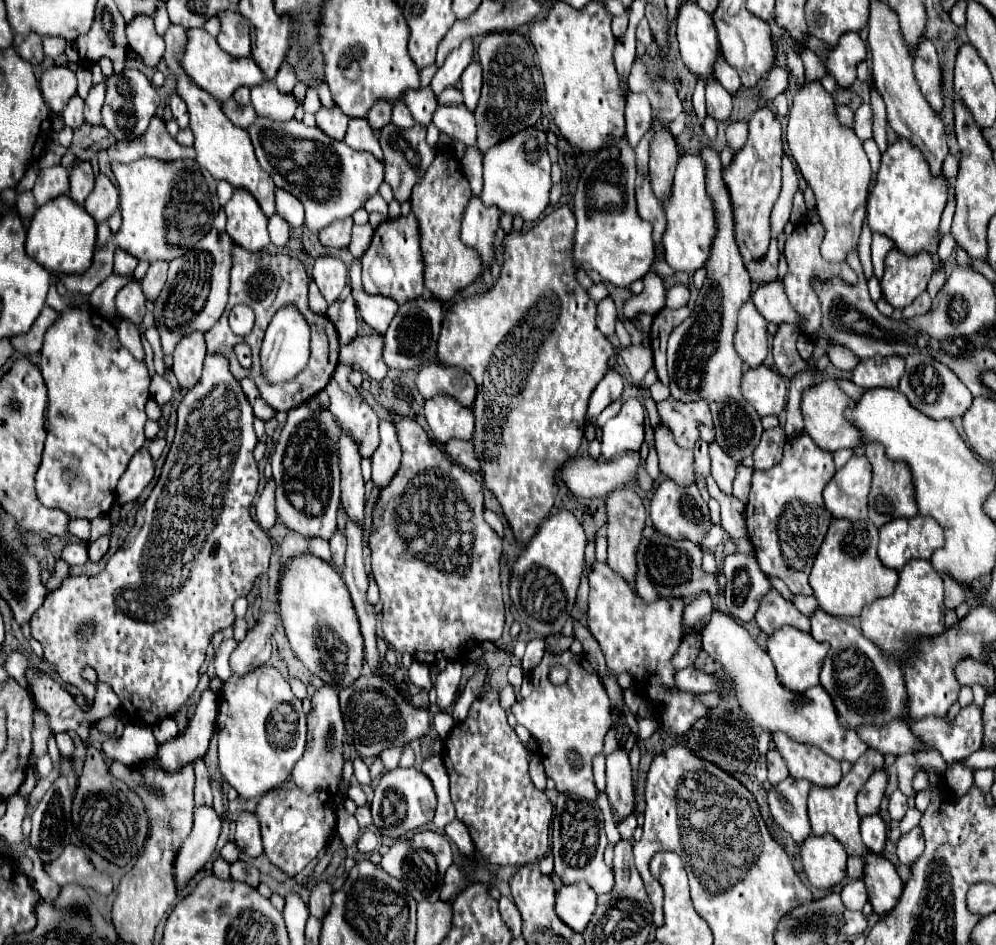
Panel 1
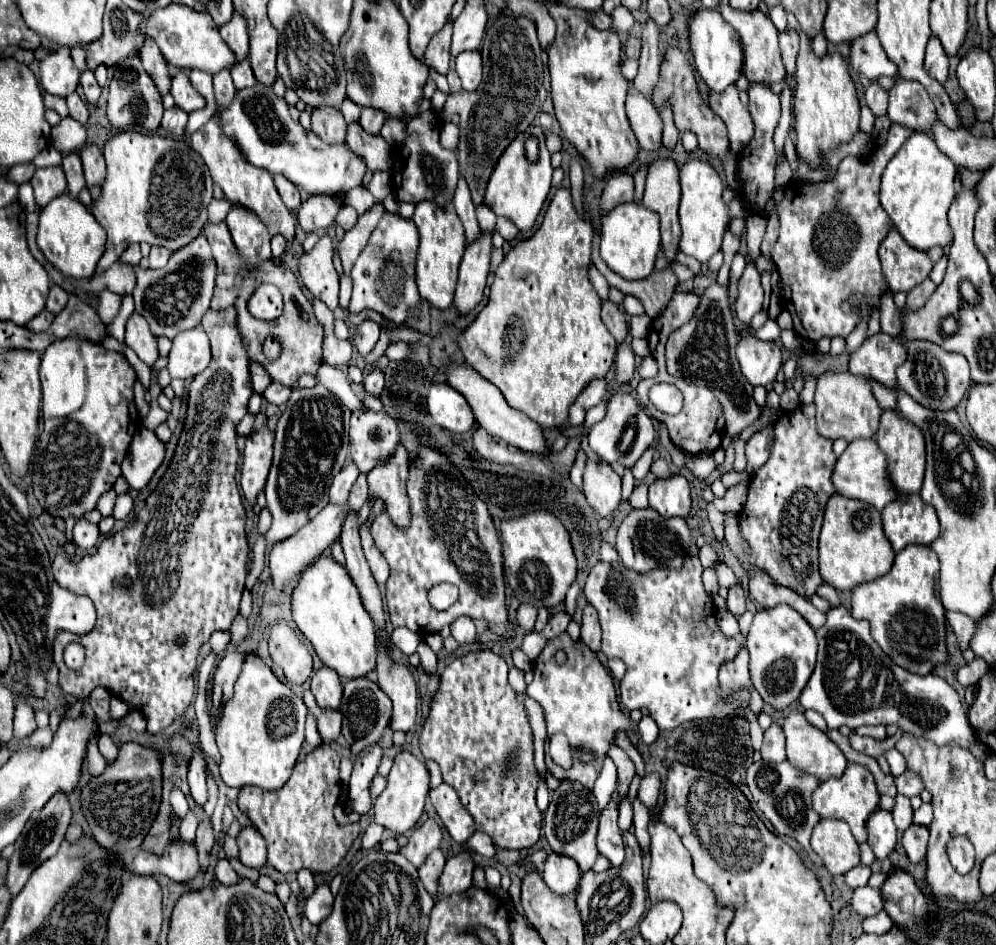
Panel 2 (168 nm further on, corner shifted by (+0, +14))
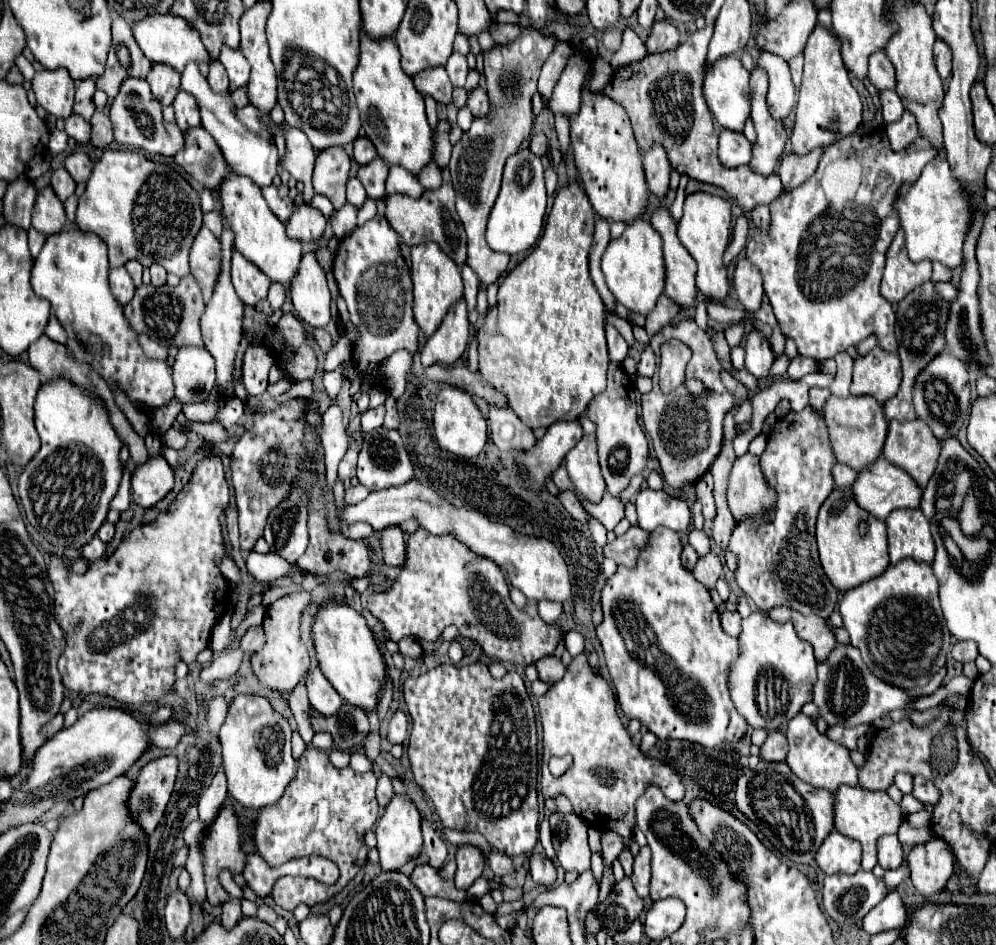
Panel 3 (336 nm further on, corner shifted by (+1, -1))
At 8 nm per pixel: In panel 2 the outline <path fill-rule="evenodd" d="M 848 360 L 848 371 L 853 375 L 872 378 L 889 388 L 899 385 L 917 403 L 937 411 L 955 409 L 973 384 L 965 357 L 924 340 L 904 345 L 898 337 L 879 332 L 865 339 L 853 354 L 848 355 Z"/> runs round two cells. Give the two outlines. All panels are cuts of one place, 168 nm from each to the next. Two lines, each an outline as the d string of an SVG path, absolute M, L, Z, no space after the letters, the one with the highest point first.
M879 332L848 355L848 371L893 388L897 385L897 368L906 358L906 346L898 337Z
M924 340L911 341L905 346L907 358L897 368L897 385L923 407L937 411L955 409L973 384L965 357Z

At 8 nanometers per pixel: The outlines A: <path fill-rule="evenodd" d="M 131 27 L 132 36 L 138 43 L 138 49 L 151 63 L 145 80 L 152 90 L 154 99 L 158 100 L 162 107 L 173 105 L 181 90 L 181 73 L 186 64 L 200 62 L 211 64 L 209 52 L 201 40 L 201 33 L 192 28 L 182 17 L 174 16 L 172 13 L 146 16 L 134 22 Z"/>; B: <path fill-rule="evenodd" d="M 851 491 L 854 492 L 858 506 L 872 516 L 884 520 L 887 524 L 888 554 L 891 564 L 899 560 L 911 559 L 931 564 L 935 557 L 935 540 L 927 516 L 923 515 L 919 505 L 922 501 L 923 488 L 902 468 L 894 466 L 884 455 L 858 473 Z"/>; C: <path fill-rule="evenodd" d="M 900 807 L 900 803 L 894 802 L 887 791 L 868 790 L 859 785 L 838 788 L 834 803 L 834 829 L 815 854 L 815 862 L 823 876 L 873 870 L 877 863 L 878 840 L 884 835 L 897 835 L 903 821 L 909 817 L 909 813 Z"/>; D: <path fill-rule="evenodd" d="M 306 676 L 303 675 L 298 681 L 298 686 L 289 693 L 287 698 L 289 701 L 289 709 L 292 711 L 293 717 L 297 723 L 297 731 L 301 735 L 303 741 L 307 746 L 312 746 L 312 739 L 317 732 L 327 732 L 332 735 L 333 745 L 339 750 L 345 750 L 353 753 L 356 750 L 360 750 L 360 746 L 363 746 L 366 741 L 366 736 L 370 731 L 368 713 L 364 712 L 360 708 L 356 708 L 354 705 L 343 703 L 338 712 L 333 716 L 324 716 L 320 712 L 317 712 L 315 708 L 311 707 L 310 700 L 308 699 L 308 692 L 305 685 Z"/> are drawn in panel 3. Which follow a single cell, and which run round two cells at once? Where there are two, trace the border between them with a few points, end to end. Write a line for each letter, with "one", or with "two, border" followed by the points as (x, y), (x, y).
A: two, border (151, 63), (166, 63), (180, 73)
B: two, border (918, 508), (896, 508), (885, 518), (885, 521)
C: two, border (834, 829), (859, 844), (861, 868)
D: two, border (310, 706), (307, 709), (307, 713), (309, 723), (315, 733)

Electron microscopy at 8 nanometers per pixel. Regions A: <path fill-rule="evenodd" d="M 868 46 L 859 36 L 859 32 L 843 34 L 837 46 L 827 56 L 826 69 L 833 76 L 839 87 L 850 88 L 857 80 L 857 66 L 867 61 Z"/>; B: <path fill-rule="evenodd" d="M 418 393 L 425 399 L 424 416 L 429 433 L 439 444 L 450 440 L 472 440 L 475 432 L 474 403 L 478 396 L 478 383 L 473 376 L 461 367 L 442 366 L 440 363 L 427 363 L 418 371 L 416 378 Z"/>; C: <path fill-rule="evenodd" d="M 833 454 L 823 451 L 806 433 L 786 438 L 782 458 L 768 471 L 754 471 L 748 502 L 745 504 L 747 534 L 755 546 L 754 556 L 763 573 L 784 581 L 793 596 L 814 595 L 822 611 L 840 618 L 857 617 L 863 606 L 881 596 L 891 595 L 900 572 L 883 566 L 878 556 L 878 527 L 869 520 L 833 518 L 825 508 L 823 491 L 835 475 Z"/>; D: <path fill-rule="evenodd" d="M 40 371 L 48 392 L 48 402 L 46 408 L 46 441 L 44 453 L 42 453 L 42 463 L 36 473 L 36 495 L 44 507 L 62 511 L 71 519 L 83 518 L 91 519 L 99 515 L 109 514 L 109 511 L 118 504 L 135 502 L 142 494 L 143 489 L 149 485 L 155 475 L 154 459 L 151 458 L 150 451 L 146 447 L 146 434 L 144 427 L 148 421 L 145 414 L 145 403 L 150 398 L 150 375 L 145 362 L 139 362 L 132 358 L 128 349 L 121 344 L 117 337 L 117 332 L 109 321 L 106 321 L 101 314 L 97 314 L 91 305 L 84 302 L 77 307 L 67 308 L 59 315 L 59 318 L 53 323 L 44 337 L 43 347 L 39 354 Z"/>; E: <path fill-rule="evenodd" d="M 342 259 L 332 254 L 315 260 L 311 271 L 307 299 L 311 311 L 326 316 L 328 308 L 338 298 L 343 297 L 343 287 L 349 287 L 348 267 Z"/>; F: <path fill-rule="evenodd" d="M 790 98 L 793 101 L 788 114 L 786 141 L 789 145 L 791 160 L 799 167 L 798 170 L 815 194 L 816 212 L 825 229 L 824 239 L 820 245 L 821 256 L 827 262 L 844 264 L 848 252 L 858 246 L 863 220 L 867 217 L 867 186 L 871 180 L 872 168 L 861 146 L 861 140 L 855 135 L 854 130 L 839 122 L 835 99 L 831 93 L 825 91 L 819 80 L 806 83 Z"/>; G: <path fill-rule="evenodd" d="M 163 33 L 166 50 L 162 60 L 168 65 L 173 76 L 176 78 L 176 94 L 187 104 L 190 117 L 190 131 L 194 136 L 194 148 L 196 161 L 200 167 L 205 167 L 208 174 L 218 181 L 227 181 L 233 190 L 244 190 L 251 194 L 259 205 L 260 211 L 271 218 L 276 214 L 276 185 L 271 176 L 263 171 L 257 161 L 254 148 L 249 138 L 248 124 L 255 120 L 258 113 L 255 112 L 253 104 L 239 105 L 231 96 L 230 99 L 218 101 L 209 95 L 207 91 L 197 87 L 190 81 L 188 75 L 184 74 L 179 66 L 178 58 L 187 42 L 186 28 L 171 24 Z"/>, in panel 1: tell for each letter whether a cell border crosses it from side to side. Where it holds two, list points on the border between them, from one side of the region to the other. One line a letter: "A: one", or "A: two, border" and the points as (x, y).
A: one
B: two, border (425, 400), (436, 395), (448, 395), (472, 410)
C: two, border (834, 518), (828, 525), (807, 577), (808, 584), (814, 594)
D: two, border (145, 446), (142, 446), (134, 454), (120, 475), (115, 487), (116, 503)
E: two, border (312, 277), (318, 292), (329, 306)
F: one
G: two, border (218, 101), (222, 112), (234, 124), (245, 130)

